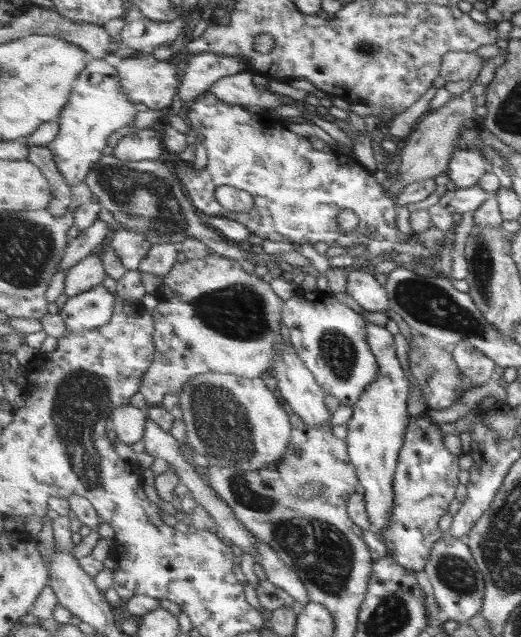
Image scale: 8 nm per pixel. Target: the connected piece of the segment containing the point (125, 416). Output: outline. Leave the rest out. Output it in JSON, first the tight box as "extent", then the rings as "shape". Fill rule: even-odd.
{"extent":[112,405,148,445],"shape":[[[121,405],[112,415],[118,439],[131,445],[144,440],[148,416],[147,408]]]}

